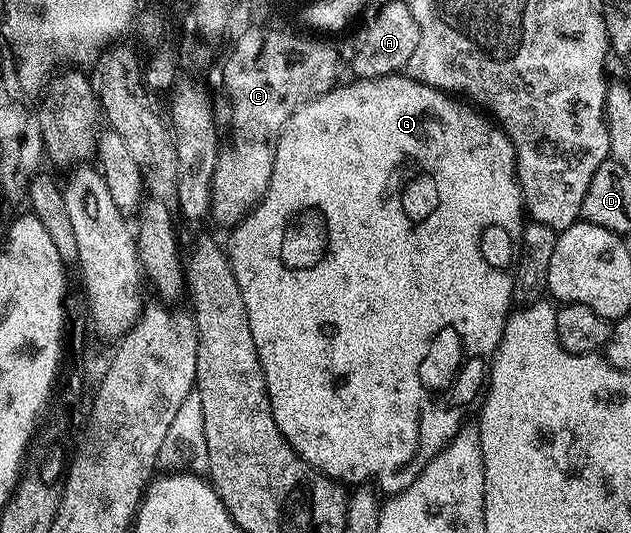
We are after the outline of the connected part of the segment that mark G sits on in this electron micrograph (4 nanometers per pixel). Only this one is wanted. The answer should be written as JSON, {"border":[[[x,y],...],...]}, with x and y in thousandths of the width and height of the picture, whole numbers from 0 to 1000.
{"border":[[[634,137],[634,139],[616,139],[616,141],[615,141],[615,143],[602,143],[602,144],[601,144],[601,146],[569,146],[569,150],[567,150],[567,154],[564,154],[564,156],[561,156],[561,158],[556,158],[556,159],[553,159],[553,161],[552,161],[552,163],[539,163],[539,161],[534,161],[534,159],[531,159],[531,163],[529,163],[529,167],[528,167],[528,169],[521,169],[521,173],[520,173],[520,174],[518,174],[518,176],[510,176],[510,178],[507,178],[507,182],[506,182],[506,184],[496,184],[496,186],[494,186],[494,189],[491,189],[491,191],[485,191],[485,193],[483,193],[483,195],[480,195],[480,197],[479,197],[479,201],[477,201],[477,203],[475,203],[475,205],[472,205],[472,208],[471,208],[471,210],[468,210],[468,212],[466,212],[466,214],[464,214],[464,218],[461,218],[461,220],[460,220],[460,223],[458,223],[458,225],[456,225],[456,227],[455,227],[455,229],[453,229],[453,238],[450,238],[450,242],[448,242],[448,244],[447,244],[447,248],[445,248],[445,251],[442,251],[442,253],[441,253],[441,276],[439,276],[439,278],[437,278],[437,293],[436,293],[436,295],[434,295],[434,306],[433,306],[433,308],[431,308],[431,338],[429,338],[429,340],[428,340],[428,351],[426,351],[426,353],[425,353],[425,360],[423,360],[423,362],[422,362],[422,366],[420,366],[420,368],[418,368],[418,370],[417,370],[417,371],[415,371],[415,375],[414,375],[414,379],[410,379],[410,381],[409,381],[409,385],[407,385],[407,386],[404,386],[404,388],[403,388],[403,392],[401,392],[401,394],[398,394],[398,396],[396,396],[396,400],[395,400],[395,402],[391,402],[391,403],[390,403],[390,407],[388,407],[388,409],[385,409],[385,411],[384,411],[384,415],[382,415],[382,417],[379,417],[379,418],[377,418],[377,422],[376,422],[376,424],[372,424],[372,426],[369,426],[369,430],[366,430],[366,432],[365,432],[365,433],[363,433],[363,439],[365,439],[365,462],[363,462],[363,460],[361,460],[361,475],[363,475],[363,480],[365,480],[365,493],[366,493],[366,495],[368,495],[368,510],[369,510],[369,512],[371,512],[371,516],[372,516],[372,518],[374,518],[374,533],[380,533],[380,555],[387,555],[387,578],[393,578],[393,615],[399,615],[399,638],[406,638],[406,660],[407,660],[407,662],[409,662],[409,666],[410,666],[410,668],[412,668],[412,683],[414,683],[414,685],[415,685],[415,689],[417,689],[417,690],[418,690],[418,713],[420,713],[420,715],[422,715],[422,734],[423,734],[423,735],[425,735],[425,737],[426,737],[426,739],[428,739],[428,764],[429,764],[429,765],[431,765],[431,780],[433,780],[433,782],[434,782],[434,786],[436,786],[436,788],[437,788],[437,795],[439,795],[439,797],[441,797],[441,801],[442,801],[442,803],[444,803],[444,811],[445,811],[445,812],[447,812],[447,816],[450,816],[450,818],[452,818],[452,822],[453,822],[453,824],[455,824],[455,826],[456,826],[456,833],[458,833],[458,835],[460,835],[460,837],[461,837],[461,839],[463,839],[463,841],[464,841],[464,844],[466,844],[466,846],[469,846],[469,848],[471,848],[471,852],[472,852],[472,854],[474,854],[474,856],[477,856],[477,859],[479,859],[479,861],[482,861],[482,863],[483,863],[483,867],[487,867],[487,869],[488,869],[488,871],[490,871],[490,872],[491,872],[491,874],[498,874],[498,876],[499,876],[499,878],[502,878],[502,882],[504,882],[504,884],[507,884],[507,887],[510,887],[510,889],[517,889],[517,891],[520,891],[520,895],[521,895],[521,897],[528,897],[528,899],[529,899],[529,902],[531,902],[531,904],[539,904],[539,906],[544,906],[544,908],[556,908],[556,906],[555,906],[555,904],[561,904],[561,906],[559,906],[559,908],[580,908],[580,906],[585,906],[585,904],[586,904],[586,902],[588,902],[588,901],[586,901],[586,899],[585,899],[585,897],[599,897],[599,904],[601,904],[601,908],[602,908],[602,910],[605,910],[605,912],[607,912],[607,916],[609,916],[609,917],[612,917],[612,919],[613,919],[613,921],[612,921],[612,923],[610,923],[610,925],[612,925],[612,927],[613,927],[613,929],[618,929],[618,931],[623,931],[623,929],[626,929],[626,927],[632,927],[632,923],[635,923],[635,921],[637,921],[637,919],[639,919],[639,917],[640,917],[640,916],[647,916],[647,908],[653,908],[653,901],[659,901],[659,893],[666,893],[666,886],[667,886],[667,884],[669,884],[669,880],[672,880],[672,876],[674,876],[674,874],[675,874],[675,872],[678,872],[678,869],[680,869],[680,867],[683,867],[683,863],[686,863],[686,859],[689,859],[689,856],[691,856],[691,854],[693,854],[693,852],[694,852],[694,850],[697,850],[697,846],[700,846],[700,842],[704,842],[704,839],[707,839],[707,835],[708,835],[708,833],[710,833],[710,831],[713,831],[713,829],[715,829],[715,826],[716,826],[716,824],[718,824],[718,822],[719,822],[719,812],[723,812],[723,809],[724,809],[724,807],[726,807],[726,803],[727,803],[727,799],[731,799],[731,797],[734,797],[734,792],[735,792],[735,784],[732,784],[732,775],[735,775],[735,773],[737,773],[737,769],[739,769],[739,762],[745,762],[745,760],[748,760],[748,758],[750,758],[750,754],[751,754],[751,752],[753,752],[753,754],[751,754],[751,760],[753,760],[753,756],[756,756],[756,754],[758,754],[758,752],[759,752],[759,747],[761,747],[761,741],[762,741],[762,739],[764,739],[764,737],[765,737],[765,734],[769,734],[769,730],[770,730],[770,726],[772,726],[772,722],[773,722],[773,711],[775,711],[775,705],[777,705],[777,683],[778,683],[778,679],[781,679],[781,675],[783,675],[783,664],[784,664],[784,662],[786,662],[786,660],[788,660],[788,659],[789,659],[789,647],[791,647],[791,645],[792,645],[792,638],[794,638],[794,636],[796,636],[796,625],[797,625],[797,623],[799,623],[799,615],[800,615],[800,614],[802,614],[802,598],[803,598],[803,595],[805,595],[805,591],[807,591],[807,589],[808,589],[808,587],[810,587],[810,582],[811,582],[811,561],[813,561],[813,557],[815,557],[815,505],[816,505],[816,499],[818,499],[818,443],[821,443],[821,441],[826,441],[826,437],[827,437],[827,428],[829,428],[829,422],[830,422],[830,381],[829,381],[829,375],[827,375],[827,355],[826,355],[826,353],[824,353],[824,345],[823,345],[823,343],[821,343],[821,330],[819,330],[819,326],[816,326],[816,325],[815,325],[815,280],[813,280],[813,278],[811,278],[811,270],[810,270],[810,268],[808,268],[808,265],[807,265],[807,263],[805,263],[805,255],[803,255],[803,253],[802,253],[802,250],[800,250],[800,248],[797,248],[797,246],[796,246],[796,244],[794,244],[794,242],[792,242],[792,240],[791,240],[791,238],[789,238],[789,236],[788,236],[788,235],[784,235],[784,231],[783,231],[783,229],[781,229],[781,227],[778,227],[778,223],[777,223],[777,221],[775,221],[775,220],[772,220],[772,216],[770,216],[770,214],[769,214],[769,212],[764,212],[764,210],[759,210],[759,208],[758,208],[758,206],[756,206],[756,205],[753,205],[753,201],[751,201],[751,199],[750,199],[750,197],[745,197],[745,195],[740,195],[740,193],[739,193],[739,191],[737,191],[737,189],[732,189],[732,188],[727,188],[727,186],[726,186],[726,184],[724,184],[724,182],[719,182],[719,180],[715,180],[715,178],[712,178],[712,176],[708,176],[708,174],[707,174],[707,171],[704,171],[704,169],[694,169],[694,167],[693,167],[693,165],[691,165],[691,163],[689,163],[689,161],[680,161],[680,159],[678,159],[678,158],[672,158],[672,156],[670,156],[670,154],[662,154],[662,152],[661,152],[661,150],[658,150],[658,148],[656,148],[656,146],[653,146],[653,144],[648,144],[648,143],[645,143],[645,141],[643,141],[643,139],[642,139],[642,137]]]}

